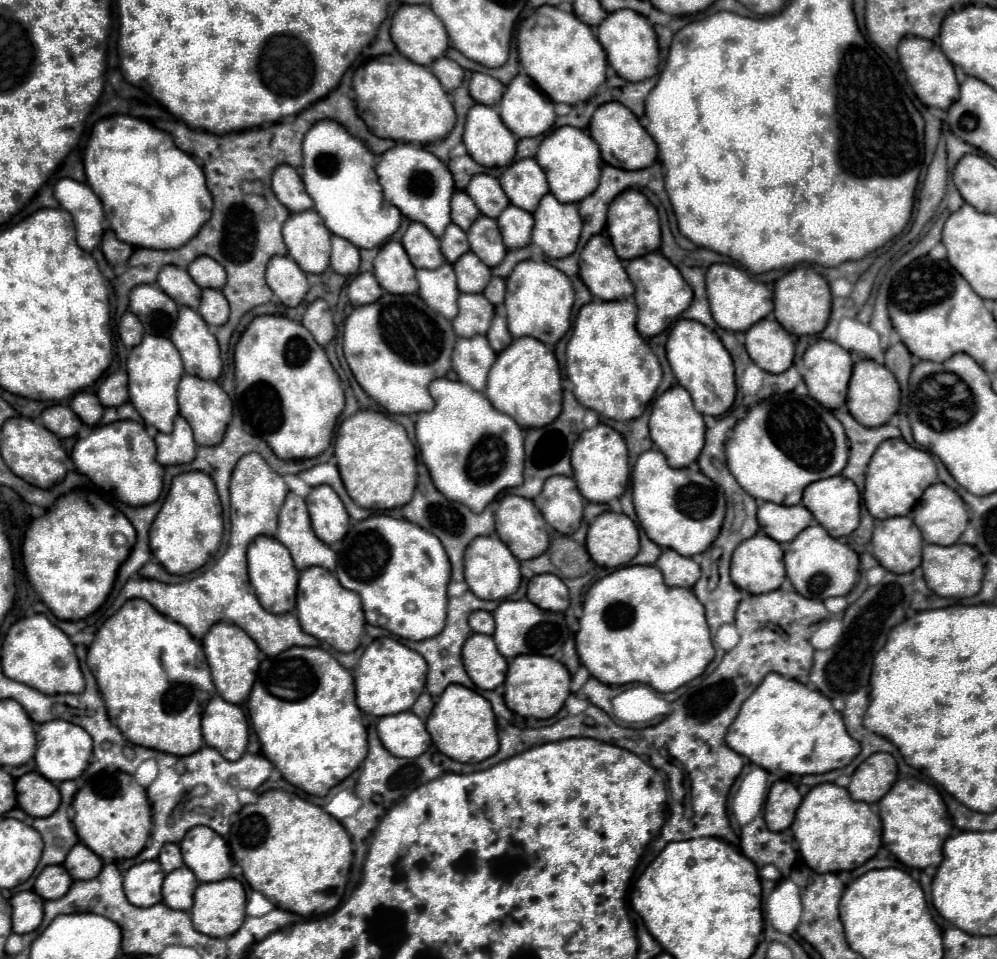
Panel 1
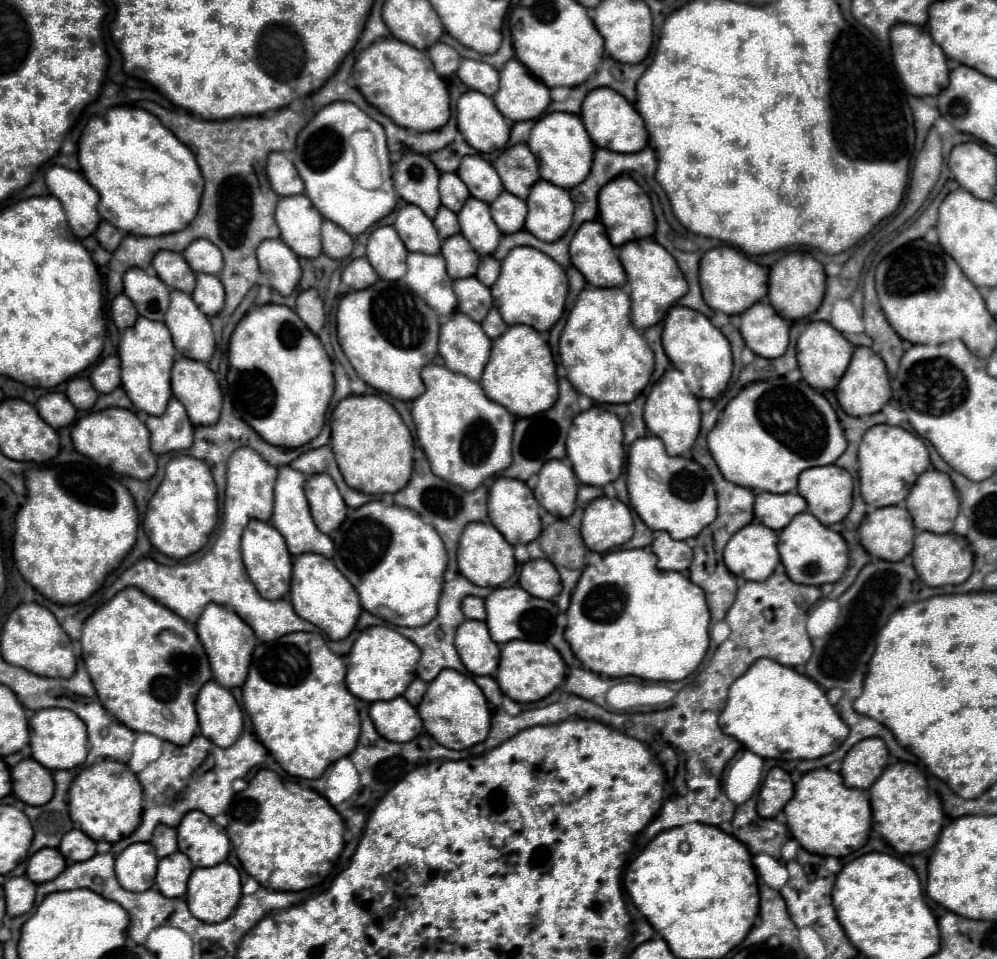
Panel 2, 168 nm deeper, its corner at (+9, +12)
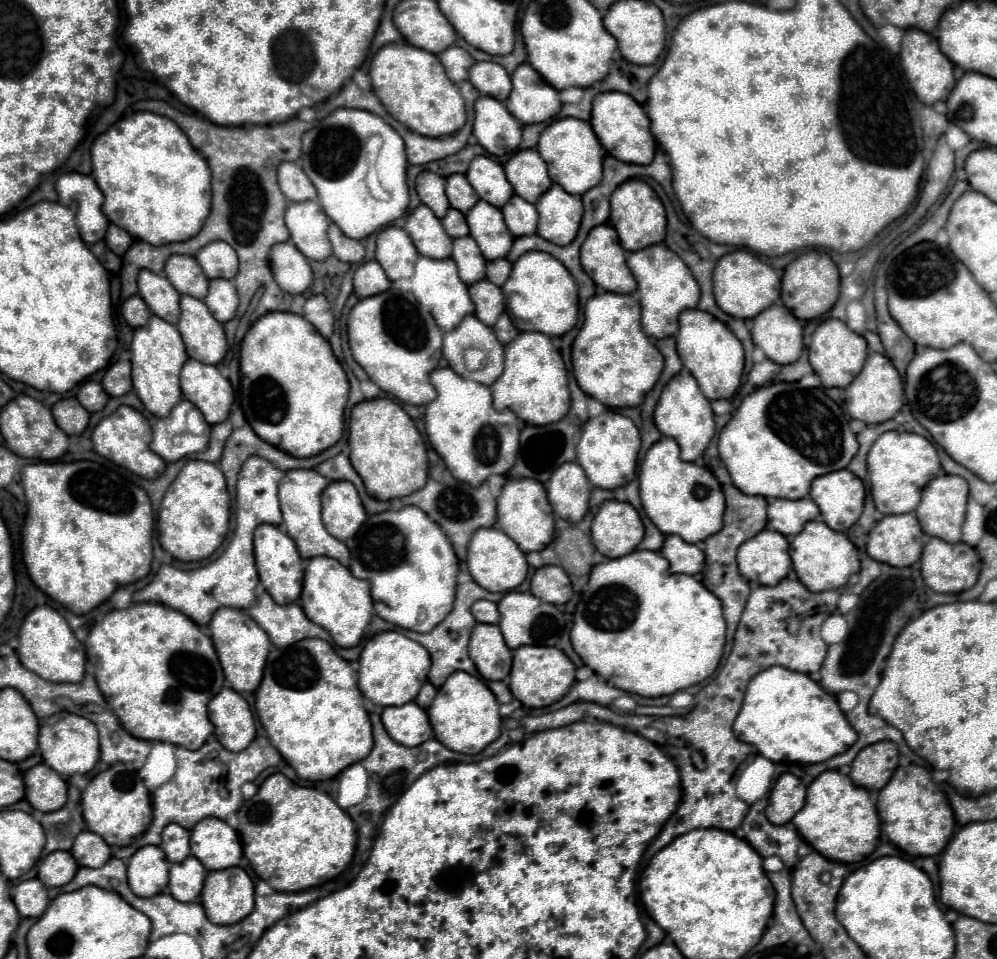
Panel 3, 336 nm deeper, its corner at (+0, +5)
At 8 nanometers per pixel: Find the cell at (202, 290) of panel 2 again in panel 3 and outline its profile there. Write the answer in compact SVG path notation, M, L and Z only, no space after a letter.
M212 279L204 303L208 303L208 309L216 315L216 319L220 319L220 323L230 321L238 309L238 293L234 283L228 279Z

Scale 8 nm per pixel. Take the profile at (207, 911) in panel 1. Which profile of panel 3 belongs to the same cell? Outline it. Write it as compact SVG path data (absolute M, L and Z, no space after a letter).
M242 867L210 871L200 903L212 923L238 923L254 909L254 883Z

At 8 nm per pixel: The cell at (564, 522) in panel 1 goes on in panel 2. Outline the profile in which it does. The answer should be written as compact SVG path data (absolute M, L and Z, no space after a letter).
M549 460L539 472L539 482L533 492L549 514L557 518L569 518L575 510L577 486L579 482L569 462Z

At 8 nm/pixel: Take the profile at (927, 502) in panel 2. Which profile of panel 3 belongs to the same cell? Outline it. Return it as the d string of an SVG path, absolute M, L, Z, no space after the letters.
M940 475L928 483L922 491L922 501L916 507L916 517L920 519L922 531L930 537L944 539L948 543L958 543L962 535L962 523L966 513L966 501L968 501L968 483L962 477L956 475Z

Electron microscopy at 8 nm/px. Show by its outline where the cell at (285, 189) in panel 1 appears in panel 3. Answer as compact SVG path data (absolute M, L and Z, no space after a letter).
M290 161L280 163L278 185L290 201L316 199L316 189L310 183L310 179L306 177L306 173L302 171L302 167L298 167L298 163L290 163Z

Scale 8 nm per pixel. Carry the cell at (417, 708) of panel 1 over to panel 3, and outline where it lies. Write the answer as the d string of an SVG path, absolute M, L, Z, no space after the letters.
M424 683L422 685L422 689L420 689L420 693L418 693L418 697L416 697L416 703L420 703L420 707L424 707L424 709L428 709L430 705L432 705L432 701L434 701L434 697L436 697L436 687L432 685L432 683Z

